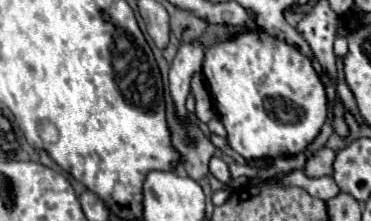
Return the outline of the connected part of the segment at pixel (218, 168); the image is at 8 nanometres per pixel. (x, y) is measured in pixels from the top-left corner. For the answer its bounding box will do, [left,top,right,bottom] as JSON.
[210,157,232,187]

